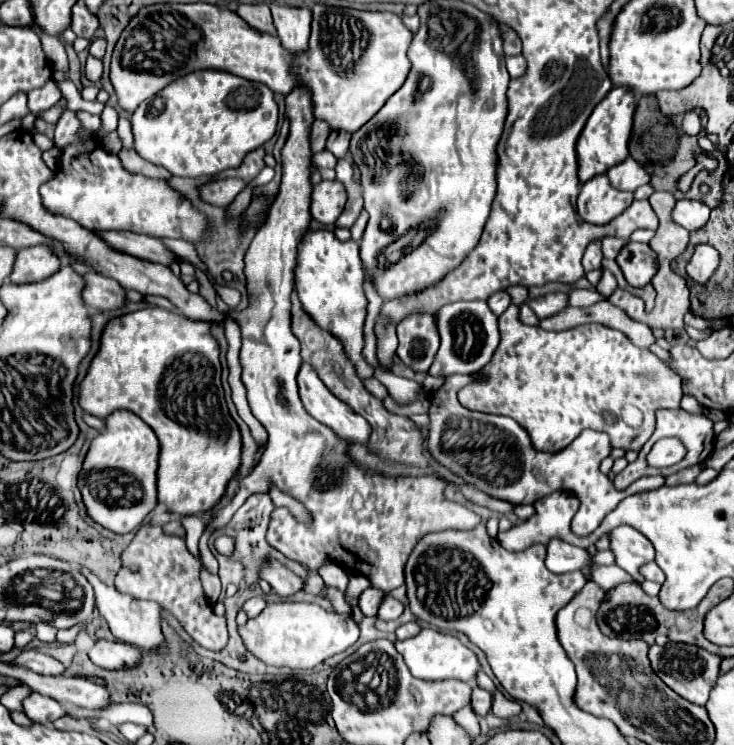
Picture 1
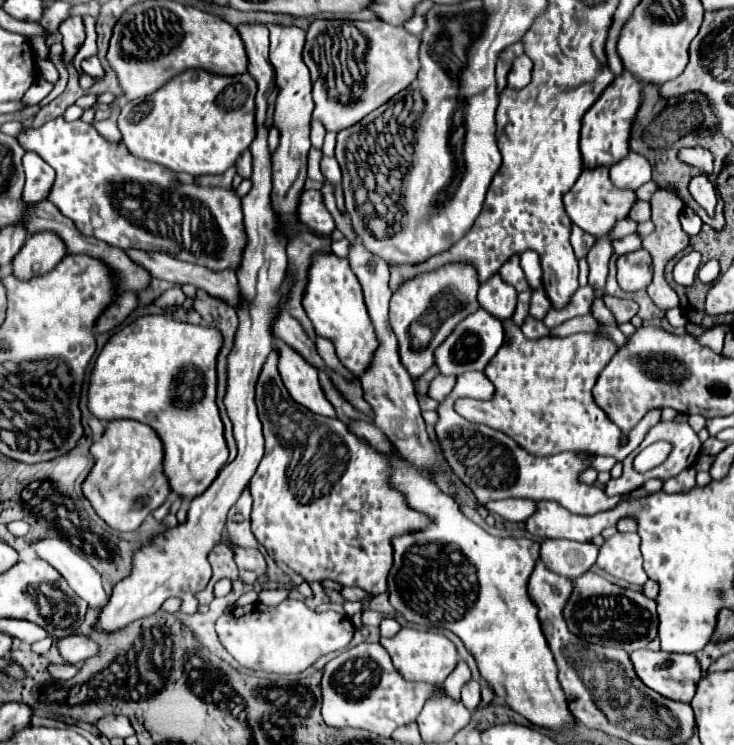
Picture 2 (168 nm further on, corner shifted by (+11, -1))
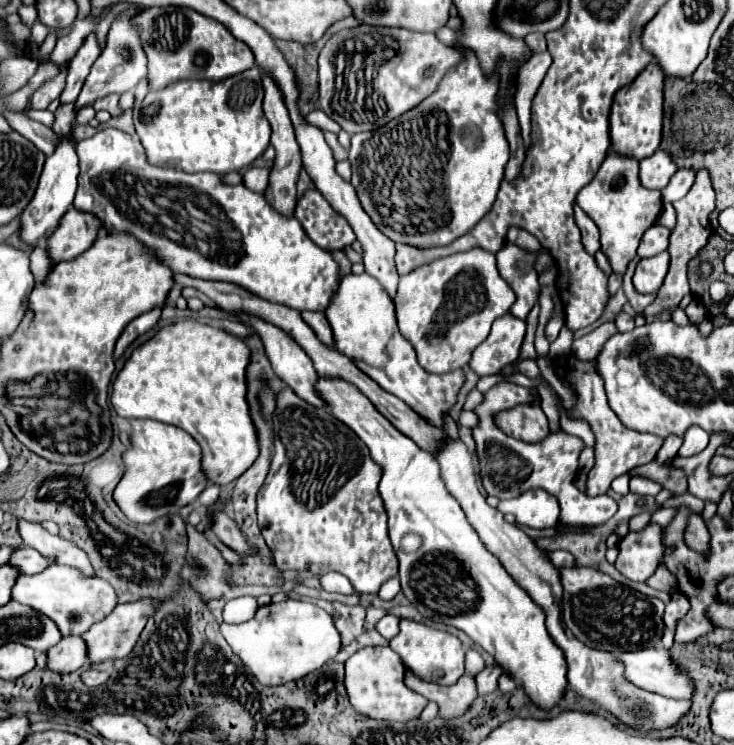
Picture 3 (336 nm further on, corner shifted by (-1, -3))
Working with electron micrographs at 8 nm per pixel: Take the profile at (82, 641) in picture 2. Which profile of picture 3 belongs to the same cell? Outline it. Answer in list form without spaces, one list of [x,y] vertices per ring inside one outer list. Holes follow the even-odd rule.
[[[62,637],[62,641],[46,651],[46,669],[54,673],[72,673],[86,665],[84,641],[80,637]]]

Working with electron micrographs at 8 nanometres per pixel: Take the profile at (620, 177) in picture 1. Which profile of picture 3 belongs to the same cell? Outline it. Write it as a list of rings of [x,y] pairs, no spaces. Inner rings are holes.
[[[662,149],[640,161],[640,181],[646,189],[664,189],[676,171],[676,163]]]

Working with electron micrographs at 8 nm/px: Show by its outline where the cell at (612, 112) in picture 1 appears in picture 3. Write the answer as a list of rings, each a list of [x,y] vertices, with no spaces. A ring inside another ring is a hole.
[[[654,61],[628,87],[620,89],[614,95],[614,105],[612,105],[612,113],[610,113],[612,151],[626,155],[626,157],[644,159],[660,147],[662,115],[664,115],[664,107],[662,107],[662,103],[664,103],[664,99],[662,99],[664,77],[666,75],[664,75],[662,67]]]

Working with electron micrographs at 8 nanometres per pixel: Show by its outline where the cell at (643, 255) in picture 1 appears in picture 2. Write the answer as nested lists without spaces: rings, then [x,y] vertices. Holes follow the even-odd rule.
[[[644,249],[620,255],[616,267],[618,267],[618,283],[624,291],[646,289],[648,283],[652,281],[652,259]]]

